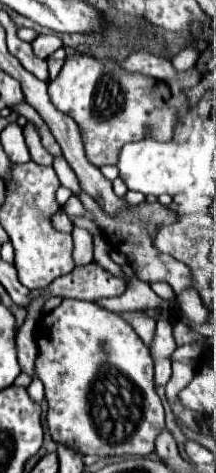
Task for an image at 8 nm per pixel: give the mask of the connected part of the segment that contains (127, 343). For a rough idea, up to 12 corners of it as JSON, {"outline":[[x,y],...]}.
{"outline":[[95,302],[39,322],[57,444],[149,456],[165,430],[153,360]]}

